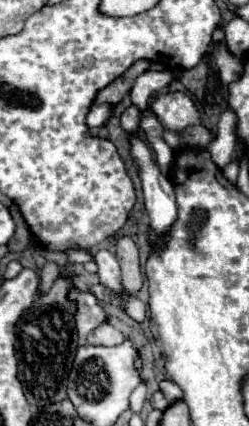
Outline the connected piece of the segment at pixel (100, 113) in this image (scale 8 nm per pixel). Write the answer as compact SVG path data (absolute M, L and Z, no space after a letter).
M103 103L103 105L93 105L89 115L87 115L87 125L89 127L101 127L109 117L111 117L111 111L115 109L113 103Z

